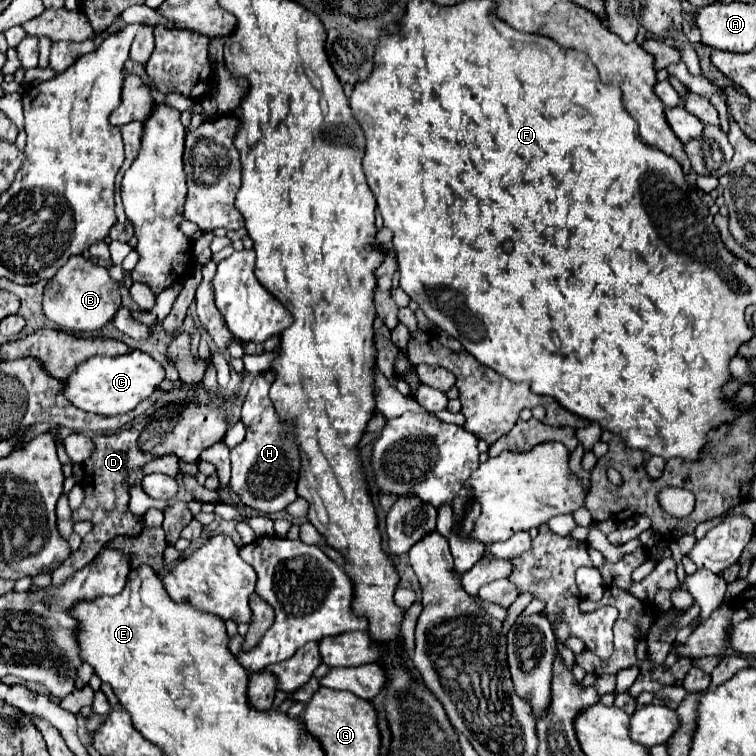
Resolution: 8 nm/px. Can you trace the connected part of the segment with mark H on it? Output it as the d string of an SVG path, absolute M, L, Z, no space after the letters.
M262 372L254 378L242 406L242 422L246 426L246 438L244 442L240 442L236 448L230 450L232 456L230 488L240 496L244 506L262 514L280 512L298 498L296 478L300 468L300 456L288 428L280 424L278 414L268 398L272 382L274 382L272 372Z

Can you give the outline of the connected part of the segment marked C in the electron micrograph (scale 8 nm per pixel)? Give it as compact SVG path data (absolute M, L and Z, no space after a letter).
M134 350L124 356L116 358L104 358L94 356L84 360L84 364L78 364L64 380L64 398L74 404L76 408L84 412L94 412L102 416L118 416L124 412L134 410L142 400L146 400L156 386L164 380L164 368L160 362L156 362L150 354Z

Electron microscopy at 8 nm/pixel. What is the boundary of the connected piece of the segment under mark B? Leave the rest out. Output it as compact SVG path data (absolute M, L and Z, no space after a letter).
M70 256L68 262L48 280L44 288L44 314L62 330L82 332L98 330L108 324L120 306L120 284L110 278L108 270L94 266L84 256Z

